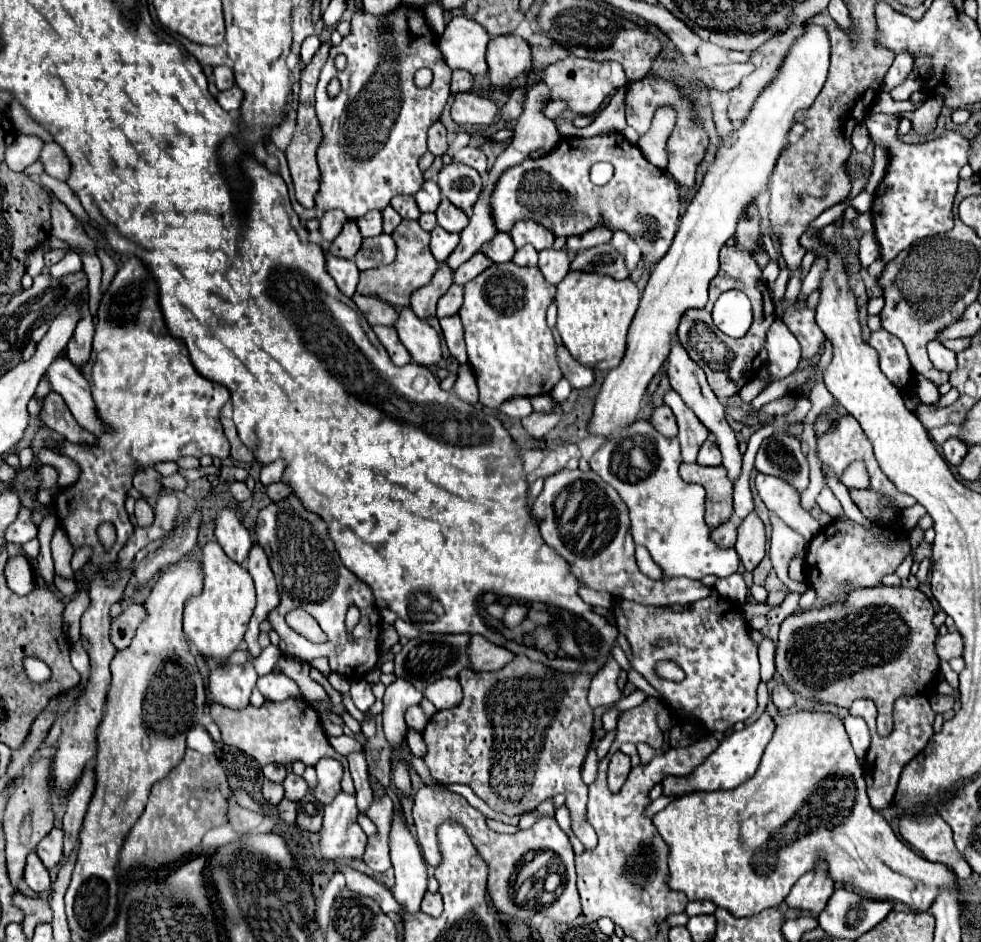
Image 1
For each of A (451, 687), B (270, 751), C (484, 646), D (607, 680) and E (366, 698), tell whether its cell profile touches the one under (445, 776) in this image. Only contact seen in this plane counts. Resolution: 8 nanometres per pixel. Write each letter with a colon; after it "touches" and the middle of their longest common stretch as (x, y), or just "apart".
A: touches (461, 699)
B: apart
C: touches (494, 670)
D: touches (588, 692)
E: apart

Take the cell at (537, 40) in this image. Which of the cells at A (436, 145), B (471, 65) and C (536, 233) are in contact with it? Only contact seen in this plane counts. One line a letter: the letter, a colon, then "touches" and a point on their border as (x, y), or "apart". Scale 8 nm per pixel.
A: apart
B: apart
C: apart

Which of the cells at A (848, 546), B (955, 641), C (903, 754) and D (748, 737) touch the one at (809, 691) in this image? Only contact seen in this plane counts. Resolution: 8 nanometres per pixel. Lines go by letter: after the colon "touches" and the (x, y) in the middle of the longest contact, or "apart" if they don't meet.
A: touches (848, 594)
B: touches (935, 649)
C: touches (892, 710)
D: apart

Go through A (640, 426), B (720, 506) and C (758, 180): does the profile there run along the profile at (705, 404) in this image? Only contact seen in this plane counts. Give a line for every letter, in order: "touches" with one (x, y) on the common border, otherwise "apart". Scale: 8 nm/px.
A: apart
B: touches (727, 473)
C: touches (668, 351)

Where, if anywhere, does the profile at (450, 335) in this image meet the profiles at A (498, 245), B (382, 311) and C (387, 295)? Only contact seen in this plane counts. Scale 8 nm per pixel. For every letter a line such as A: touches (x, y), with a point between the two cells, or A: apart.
A: apart
B: apart
C: apart

